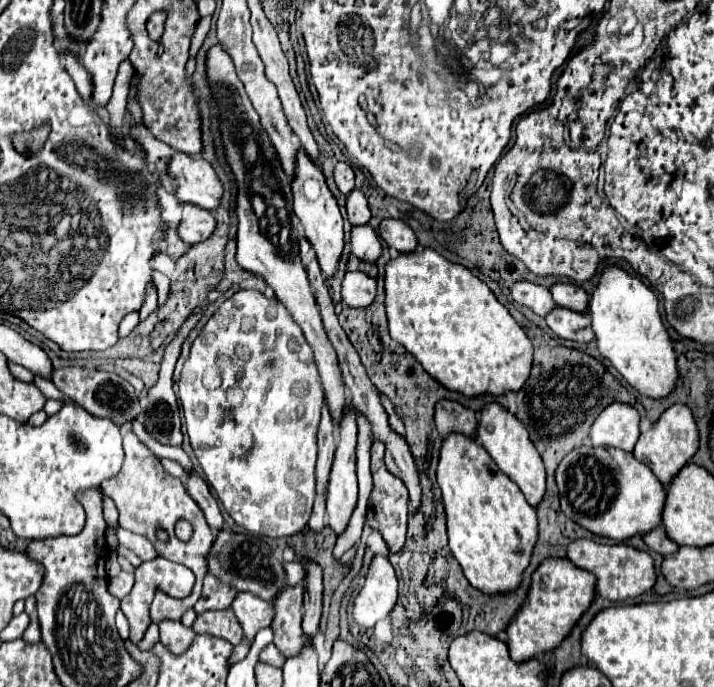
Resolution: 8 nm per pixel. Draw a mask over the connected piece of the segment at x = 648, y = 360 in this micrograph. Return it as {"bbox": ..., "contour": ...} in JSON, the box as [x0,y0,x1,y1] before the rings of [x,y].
{"bbox":[588,265,678,399],"contour":[[[610,265],[600,273],[600,283],[590,297],[588,315],[600,353],[640,395],[650,399],[668,397],[678,383],[678,365],[672,339],[662,323],[656,295],[634,275]]]}

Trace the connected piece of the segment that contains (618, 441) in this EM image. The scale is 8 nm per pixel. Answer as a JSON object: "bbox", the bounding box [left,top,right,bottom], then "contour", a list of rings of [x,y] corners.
{"bbox":[592,403,640,453],"contour":[[[612,403],[606,407],[592,425],[594,447],[616,447],[626,453],[634,451],[640,437],[640,415],[634,407],[624,403]]]}

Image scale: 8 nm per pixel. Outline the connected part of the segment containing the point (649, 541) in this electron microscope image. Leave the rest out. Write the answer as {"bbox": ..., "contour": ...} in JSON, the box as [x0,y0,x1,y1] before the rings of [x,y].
{"bbox":[644,527,680,555],"contour":[[[656,527],[654,531],[650,531],[650,533],[646,533],[644,537],[644,543],[652,549],[652,551],[656,551],[656,553],[660,553],[660,555],[674,555],[680,547],[674,543],[674,541],[670,541],[668,537],[666,537],[666,533],[664,533],[664,529],[662,527]]]}

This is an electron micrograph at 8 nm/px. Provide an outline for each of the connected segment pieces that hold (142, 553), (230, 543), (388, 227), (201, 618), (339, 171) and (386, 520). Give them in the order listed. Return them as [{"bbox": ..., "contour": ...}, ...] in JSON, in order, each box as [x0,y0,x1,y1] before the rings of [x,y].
[{"bbox":[116,529,158,561],"contour":[[[118,529],[116,535],[118,535],[120,545],[124,545],[124,547],[130,549],[130,551],[134,551],[142,561],[152,561],[152,559],[158,557],[158,555],[156,555],[156,549],[152,547],[152,543],[146,541],[144,537],[134,535],[134,533],[126,533],[126,529]]]},{"bbox":[208,531,288,603],"contour":[[[220,531],[216,535],[216,541],[208,555],[208,573],[212,573],[222,583],[236,587],[238,591],[248,591],[262,597],[268,603],[276,599],[280,585],[284,587],[288,583],[284,565],[272,555],[268,543],[262,543],[258,535],[236,535],[232,531]]]},{"bbox":[380,219,418,253],"contour":[[[400,219],[382,221],[380,235],[398,253],[412,253],[418,247],[418,239],[416,239],[414,231]]]},{"bbox":[192,609,243,646],"contour":[[[232,609],[226,611],[206,611],[196,617],[192,629],[202,635],[223,638],[233,646],[238,645],[243,639],[243,630]]]},{"bbox":[334,163,354,195],"contour":[[[336,163],[334,167],[334,181],[342,195],[348,195],[354,189],[354,171],[346,163]]]},{"bbox":[366,441,408,553],"contour":[[[374,441],[371,447],[370,469],[374,477],[374,489],[368,499],[368,513],[366,513],[366,523],[382,535],[386,541],[390,553],[398,553],[404,547],[406,539],[406,521],[408,521],[408,489],[404,483],[394,477],[386,465],[384,465],[385,445],[382,441]]]}]

